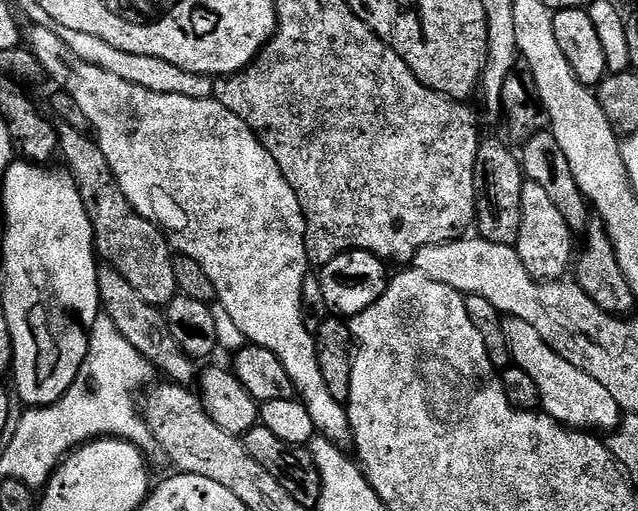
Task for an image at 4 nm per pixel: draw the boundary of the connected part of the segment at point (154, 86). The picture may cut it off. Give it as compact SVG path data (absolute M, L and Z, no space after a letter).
M58 28L59 38L86 64L98 66L100 70L108 70L108 74L116 74L116 78L124 78L124 82L132 82L136 86L144 86L153 92L164 94L180 94L197 100L208 100L214 95L214 80L208 76L201 76L188 70L180 70L178 66L172 66L170 62L164 62L160 58L148 58L140 54L128 54L124 50L116 50L116 46L108 46L100 38L92 38L92 34L80 34L76 30Z

